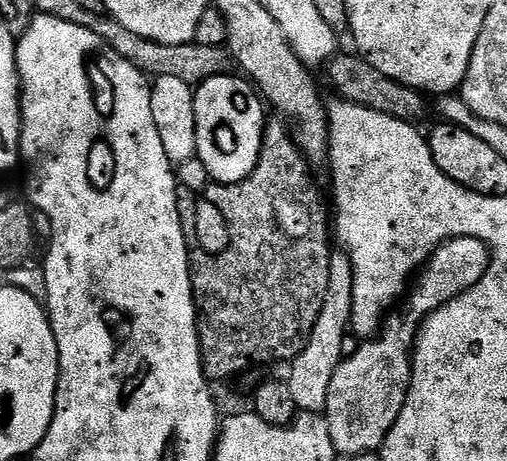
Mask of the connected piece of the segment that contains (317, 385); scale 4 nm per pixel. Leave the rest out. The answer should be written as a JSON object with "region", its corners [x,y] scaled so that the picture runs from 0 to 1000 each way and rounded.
{"region":[[[677,544],[651,551],[653,577],[647,581],[645,633],[637,649],[637,668],[629,675],[629,692],[615,711],[606,753],[572,790],[574,809],[564,826],[592,894],[639,894],[645,874],[645,848],[661,805],[680,777],[680,727],[686,729],[694,666],[698,662],[698,592],[688,555]]]}

